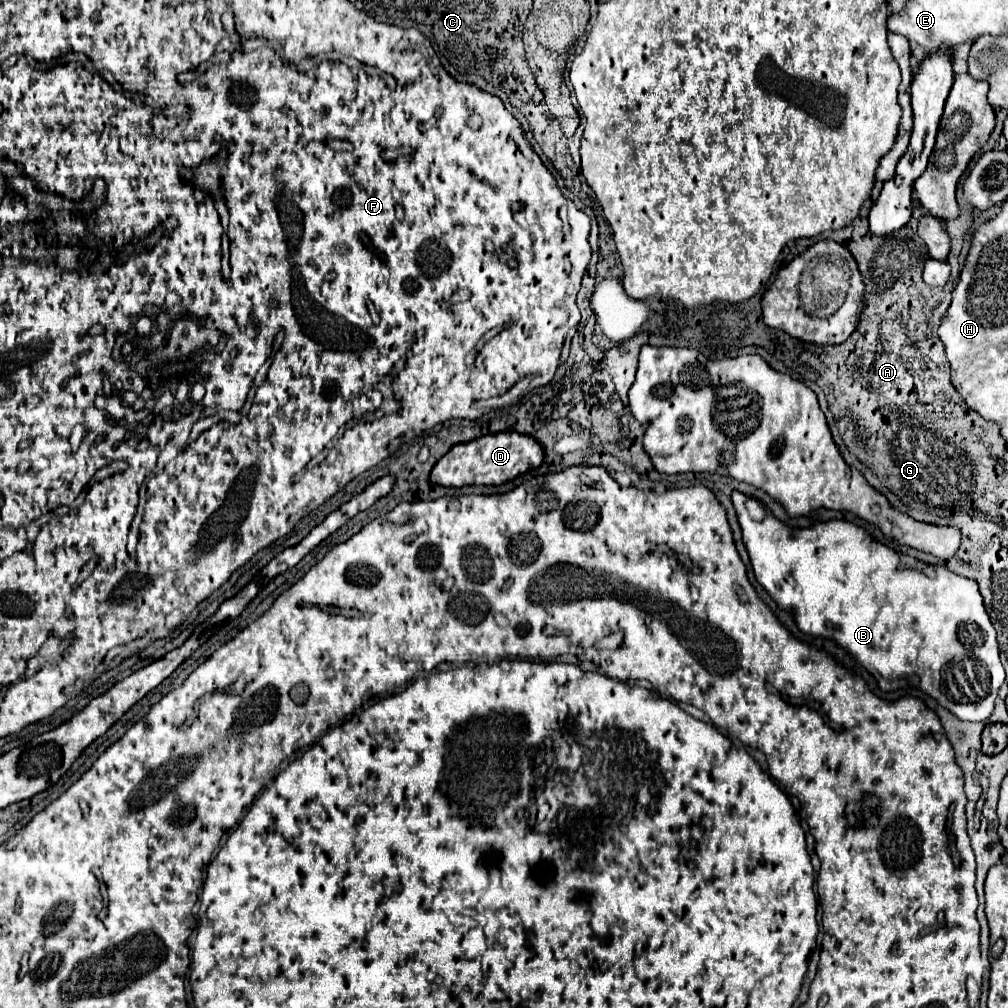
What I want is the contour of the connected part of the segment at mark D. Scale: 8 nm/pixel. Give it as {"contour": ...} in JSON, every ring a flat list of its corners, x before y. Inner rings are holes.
{"contour":[[498,432,498,434,486,434,472,442,454,444,454,448,442,456,440,462,436,462,430,482,438,486,452,486,462,488,470,484,484,484,484,486,498,486,508,480,514,480,516,476,538,468,544,458,544,448,532,438,518,432]]}

